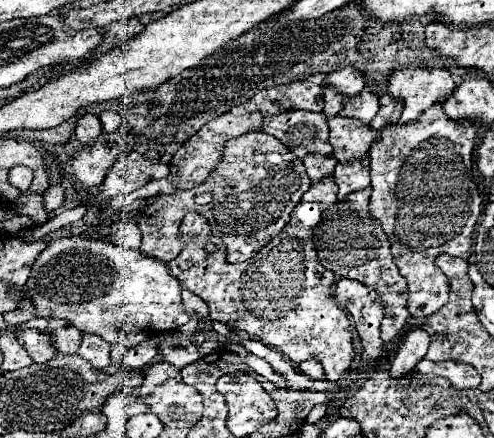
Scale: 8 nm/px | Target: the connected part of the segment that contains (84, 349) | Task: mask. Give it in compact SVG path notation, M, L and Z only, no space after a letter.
M84 334L82 336L82 344L80 344L80 350L78 350L78 356L82 356L86 362L90 362L92 368L98 370L98 372L106 370L112 364L108 342L104 342L102 338L98 338L94 334Z

